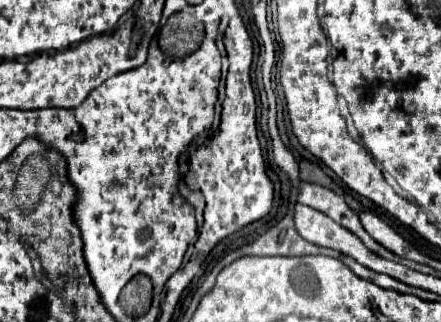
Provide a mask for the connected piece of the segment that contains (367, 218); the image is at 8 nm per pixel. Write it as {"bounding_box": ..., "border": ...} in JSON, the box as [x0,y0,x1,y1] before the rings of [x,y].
{"bounding_box":[359,213,395,253],"border":[[[361,213],[359,217],[361,217],[361,223],[363,223],[365,231],[367,231],[377,243],[381,243],[385,249],[389,249],[389,251],[395,253],[395,231],[393,231],[385,221],[381,221],[379,217],[375,217],[375,215],[371,215],[371,213]]]}

